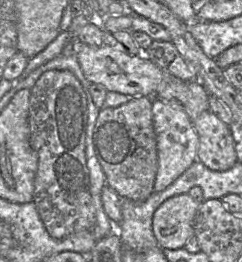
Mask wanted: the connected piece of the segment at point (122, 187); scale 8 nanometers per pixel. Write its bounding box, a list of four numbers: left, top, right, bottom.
[93,96,158,201]

